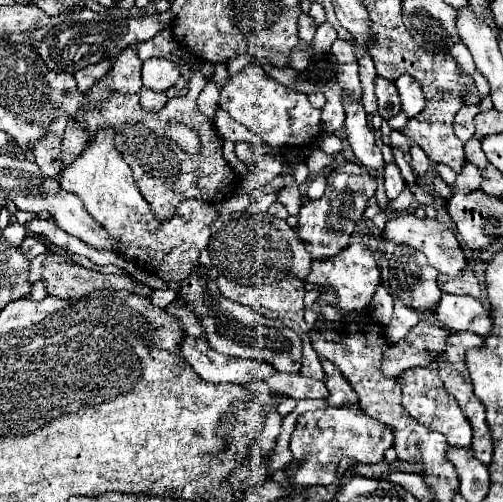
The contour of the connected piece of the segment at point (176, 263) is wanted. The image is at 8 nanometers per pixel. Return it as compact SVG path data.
M108 127L98 129L96 137L88 143L82 155L62 173L60 185L80 197L86 211L102 223L108 235L118 241L118 247L126 247L126 255L122 255L126 261L158 275L166 283L178 283L190 275L200 251L208 245L208 229L218 217L212 203L186 199L180 203L180 209L170 221L158 221L146 199L140 197L140 191L132 179L132 169L114 145L114 129Z

